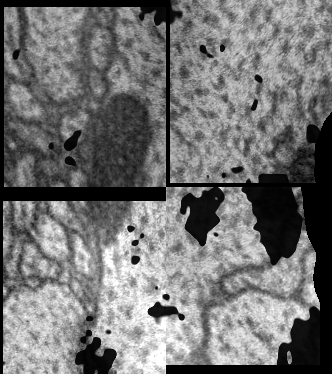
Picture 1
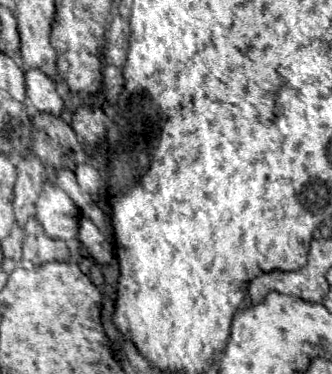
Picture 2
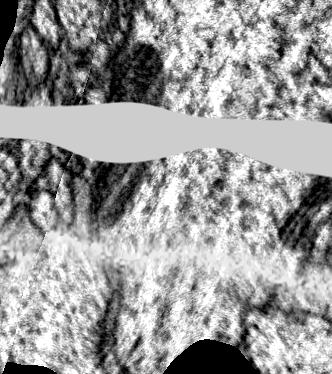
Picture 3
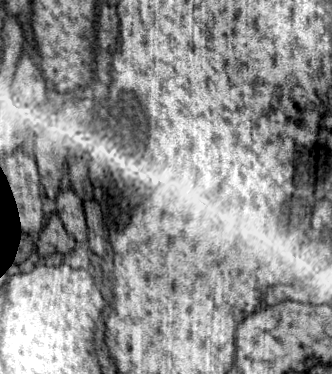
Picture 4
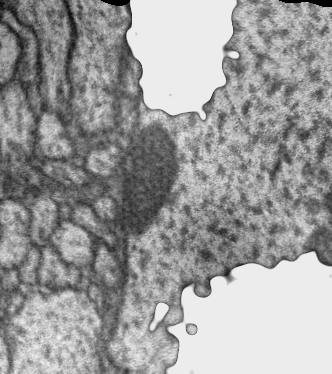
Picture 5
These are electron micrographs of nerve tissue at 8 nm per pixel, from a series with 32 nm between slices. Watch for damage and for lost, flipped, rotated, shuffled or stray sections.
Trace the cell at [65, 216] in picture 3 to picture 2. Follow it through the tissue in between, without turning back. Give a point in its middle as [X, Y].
[60, 214]

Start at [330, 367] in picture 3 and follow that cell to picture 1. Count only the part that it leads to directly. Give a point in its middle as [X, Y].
[252, 336]

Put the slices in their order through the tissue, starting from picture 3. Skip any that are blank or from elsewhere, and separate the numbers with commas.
3, 4, 1, 5, 2

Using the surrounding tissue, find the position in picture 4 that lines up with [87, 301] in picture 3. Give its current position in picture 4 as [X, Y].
[81, 313]

